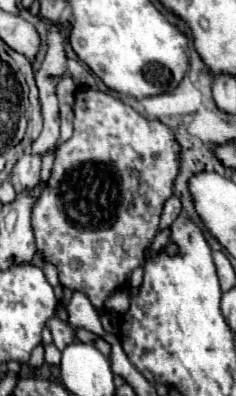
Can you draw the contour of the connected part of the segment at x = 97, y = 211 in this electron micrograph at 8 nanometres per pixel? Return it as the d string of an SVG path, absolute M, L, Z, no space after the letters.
M80 88L72 110L74 134L56 150L50 182L32 210L32 230L36 250L56 266L60 284L70 290L82 290L102 314L104 300L120 286L120 280L146 262L144 252L158 234L162 206L172 196L174 180L180 172L180 144L160 120L148 120L122 100L94 88Z

